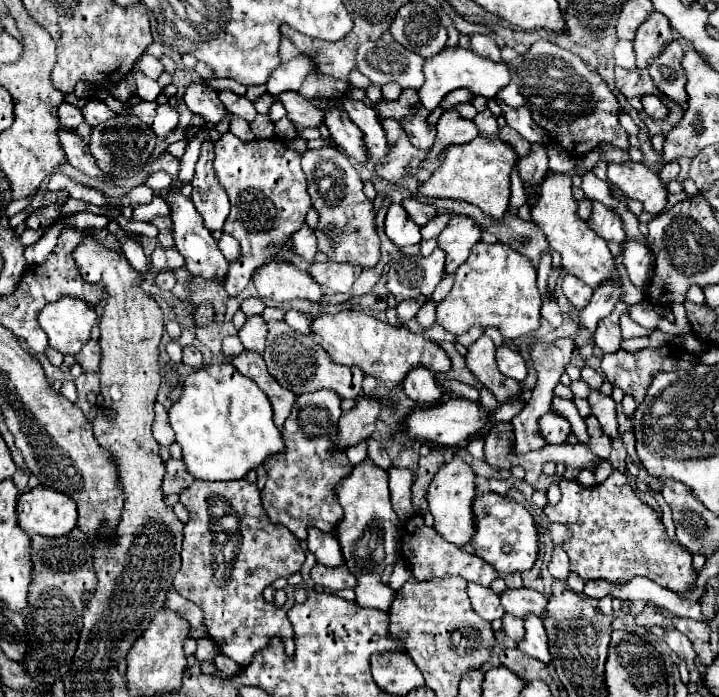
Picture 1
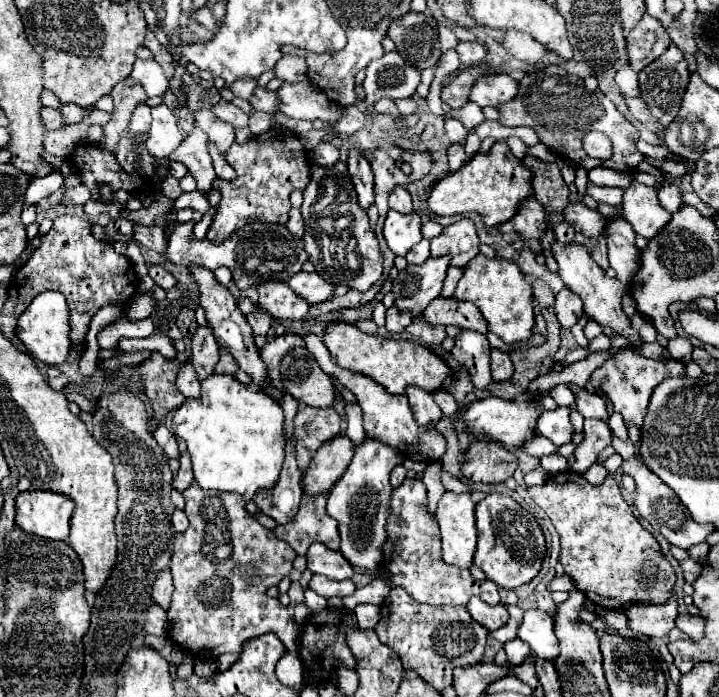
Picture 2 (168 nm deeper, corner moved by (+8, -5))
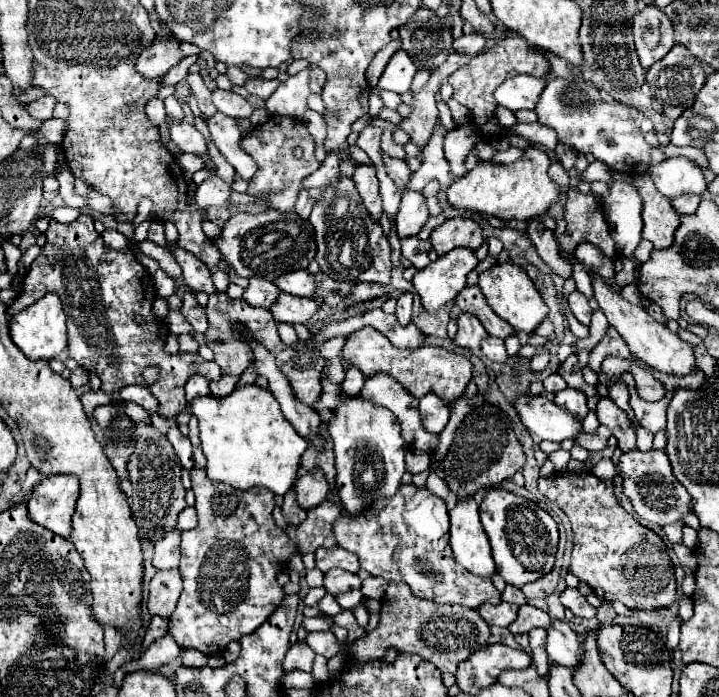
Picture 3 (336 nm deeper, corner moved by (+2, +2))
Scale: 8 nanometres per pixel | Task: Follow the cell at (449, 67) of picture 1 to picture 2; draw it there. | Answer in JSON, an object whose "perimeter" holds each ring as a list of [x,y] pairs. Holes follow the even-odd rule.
{"perimeter":[[[496,74],[488,76],[488,80],[478,80],[472,88],[470,100],[478,106],[502,106],[510,100],[514,100],[518,94],[518,82],[510,78],[508,74]]]}

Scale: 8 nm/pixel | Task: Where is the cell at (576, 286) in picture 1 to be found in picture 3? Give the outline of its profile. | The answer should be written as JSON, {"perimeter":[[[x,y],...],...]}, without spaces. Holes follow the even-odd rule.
{"perimeter":[[[578,289],[568,295],[568,305],[570,305],[574,317],[576,317],[580,323],[584,323],[584,325],[590,323],[592,309],[590,309],[590,305],[588,305],[588,299],[586,299]]]}

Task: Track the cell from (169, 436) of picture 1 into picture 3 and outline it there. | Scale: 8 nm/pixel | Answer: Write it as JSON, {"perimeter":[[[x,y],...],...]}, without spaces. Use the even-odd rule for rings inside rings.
{"perimeter":[[[170,427],[168,433],[166,433],[166,437],[168,437],[168,441],[172,443],[172,447],[174,447],[174,451],[176,451],[176,455],[178,455],[178,459],[180,459],[182,467],[192,469],[192,463],[194,463],[194,461],[192,461],[192,445],[190,445],[190,439],[184,437],[184,435],[178,431],[178,427]]]}

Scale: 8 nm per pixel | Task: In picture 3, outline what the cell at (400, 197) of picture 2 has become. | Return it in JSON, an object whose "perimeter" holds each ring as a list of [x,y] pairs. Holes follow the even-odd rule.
{"perimeter":[[[384,155],[384,165],[386,165],[386,171],[388,171],[388,177],[398,185],[398,189],[406,191],[410,179],[412,179],[412,171],[406,165],[406,161],[404,159],[392,159],[392,157]]]}

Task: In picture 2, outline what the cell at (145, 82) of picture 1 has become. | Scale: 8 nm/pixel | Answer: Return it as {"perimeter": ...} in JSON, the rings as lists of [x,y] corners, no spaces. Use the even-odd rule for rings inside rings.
{"perimeter":[[[166,104],[152,108],[152,128],[148,134],[150,138],[146,142],[146,148],[152,156],[160,158],[174,152],[184,140],[184,132],[180,130],[174,112]]]}

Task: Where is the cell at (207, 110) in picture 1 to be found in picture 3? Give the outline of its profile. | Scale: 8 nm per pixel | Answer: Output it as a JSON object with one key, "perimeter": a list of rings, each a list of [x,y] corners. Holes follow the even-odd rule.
{"perimeter":[[[216,113],[214,117],[210,117],[208,121],[208,129],[210,129],[210,135],[212,135],[212,141],[216,143],[216,147],[220,149],[220,153],[226,157],[226,161],[236,169],[236,173],[242,177],[242,179],[250,179],[254,173],[256,173],[256,163],[252,161],[250,155],[246,155],[238,141],[242,137],[238,125],[236,125],[236,119],[232,117],[226,117],[224,113]]]}

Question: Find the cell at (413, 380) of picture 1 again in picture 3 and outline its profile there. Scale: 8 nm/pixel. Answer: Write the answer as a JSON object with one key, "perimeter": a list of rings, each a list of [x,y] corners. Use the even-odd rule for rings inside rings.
{"perimeter":[[[426,393],[426,397],[420,399],[420,415],[430,433],[440,433],[450,419],[450,409],[436,393]]]}

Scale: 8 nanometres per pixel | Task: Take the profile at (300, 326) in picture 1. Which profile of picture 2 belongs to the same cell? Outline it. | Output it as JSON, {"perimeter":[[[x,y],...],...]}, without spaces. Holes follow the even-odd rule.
{"perimeter":[[[306,334],[304,336],[306,340],[306,348],[310,354],[314,354],[314,358],[318,360],[320,368],[334,376],[346,390],[350,390],[362,412],[364,412],[364,432],[368,434],[368,438],[376,438],[380,442],[388,442],[392,448],[400,450],[404,456],[408,456],[410,452],[420,452],[420,456],[426,460],[426,462],[436,462],[436,460],[442,460],[444,452],[446,452],[446,440],[440,432],[426,432],[424,428],[420,428],[416,424],[416,420],[412,418],[412,410],[408,410],[408,400],[404,396],[396,396],[396,394],[390,394],[384,386],[380,386],[378,382],[374,382],[370,376],[364,376],[364,374],[358,374],[358,372],[348,372],[348,370],[342,370],[338,364],[332,362],[332,358],[328,356],[328,348],[324,346],[322,338],[316,336],[316,334]]]}

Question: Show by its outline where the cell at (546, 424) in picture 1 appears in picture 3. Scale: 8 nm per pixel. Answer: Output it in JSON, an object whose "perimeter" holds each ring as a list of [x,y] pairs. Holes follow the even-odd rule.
{"perimeter":[[[564,389],[554,397],[554,405],[566,409],[568,413],[572,413],[574,417],[578,417],[578,421],[582,421],[588,413],[586,407],[586,397],[574,389]]]}

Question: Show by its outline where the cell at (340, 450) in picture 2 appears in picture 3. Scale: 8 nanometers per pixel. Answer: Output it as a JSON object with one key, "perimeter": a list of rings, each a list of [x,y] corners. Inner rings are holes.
{"perimeter":[[[314,469],[314,471],[308,471],[306,475],[302,475],[296,481],[294,489],[296,489],[298,505],[304,509],[310,509],[310,507],[316,507],[328,499],[330,485],[328,485],[322,469]]]}

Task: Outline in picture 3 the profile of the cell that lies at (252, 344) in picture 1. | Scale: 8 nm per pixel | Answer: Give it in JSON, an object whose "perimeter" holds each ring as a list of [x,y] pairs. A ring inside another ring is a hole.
{"perimeter":[[[252,277],[250,285],[244,291],[244,301],[248,301],[250,307],[262,307],[268,309],[278,297],[278,287],[262,277]]]}

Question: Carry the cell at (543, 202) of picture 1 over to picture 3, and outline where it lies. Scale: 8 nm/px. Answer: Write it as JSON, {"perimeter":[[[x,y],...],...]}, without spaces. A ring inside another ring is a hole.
{"perimeter":[[[588,271],[590,281],[592,281],[592,289],[594,289],[594,297],[600,305],[600,309],[604,311],[608,323],[622,335],[622,339],[626,341],[628,349],[632,351],[632,355],[636,359],[642,359],[646,365],[650,365],[656,371],[662,373],[672,373],[672,375],[686,375],[690,371],[696,369],[696,361],[694,361],[694,351],[688,343],[684,343],[678,335],[670,333],[666,325],[654,321],[642,307],[638,305],[630,305],[628,301],[624,301],[620,297],[618,291],[612,289],[612,285],[608,285],[608,281],[604,281],[598,273]]]}

